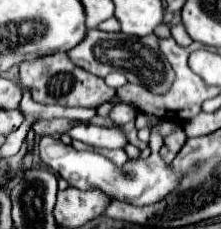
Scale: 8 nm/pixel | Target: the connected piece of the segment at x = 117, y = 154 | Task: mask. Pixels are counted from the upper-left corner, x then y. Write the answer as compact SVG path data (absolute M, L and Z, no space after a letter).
M102 149L102 155L108 157L116 167L122 167L128 161L128 155L124 153L124 149Z

